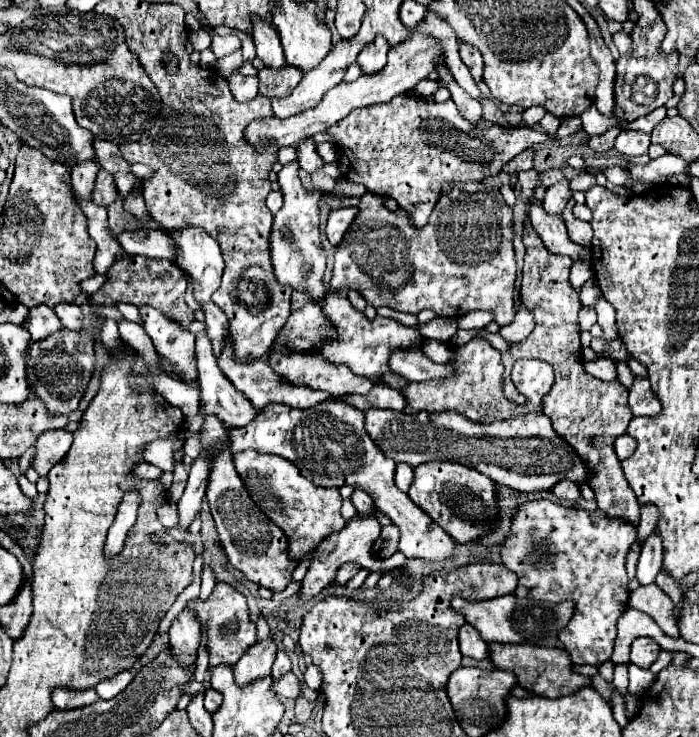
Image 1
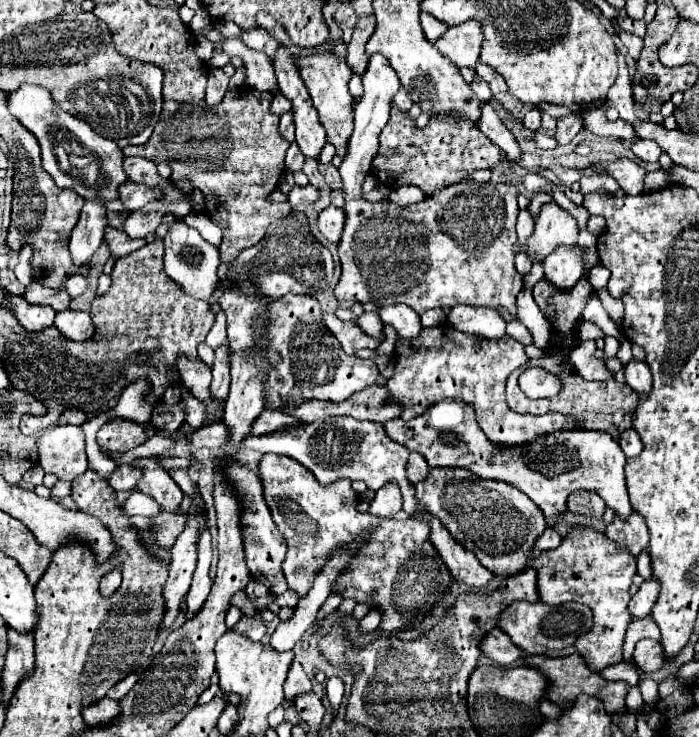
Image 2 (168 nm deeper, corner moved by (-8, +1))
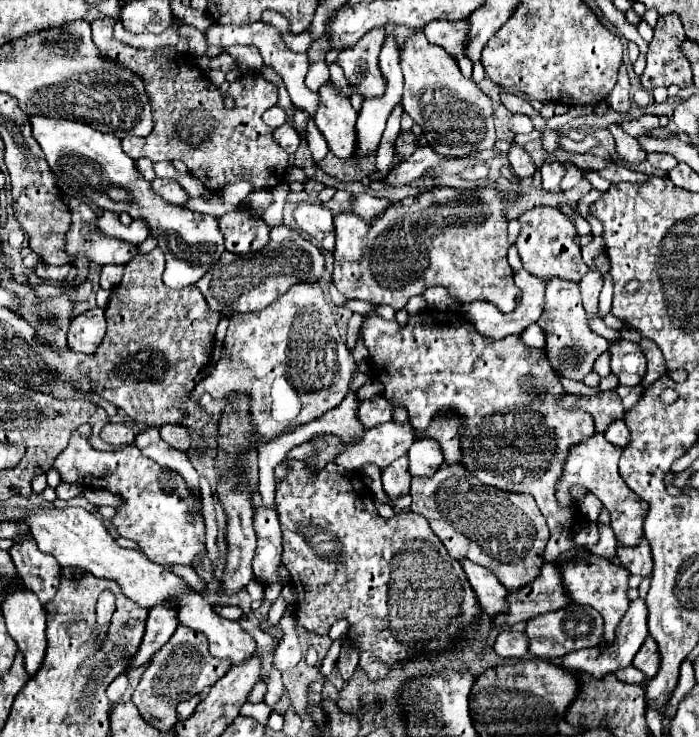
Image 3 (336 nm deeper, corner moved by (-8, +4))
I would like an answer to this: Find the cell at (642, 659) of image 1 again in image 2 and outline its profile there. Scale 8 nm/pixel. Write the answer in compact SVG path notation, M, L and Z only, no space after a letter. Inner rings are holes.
M640 640L636 644L636 650L634 650L634 662L640 666L642 672L650 674L650 672L656 672L664 666L666 662L666 656L664 656L664 650L662 650L662 644L656 642L656 640Z

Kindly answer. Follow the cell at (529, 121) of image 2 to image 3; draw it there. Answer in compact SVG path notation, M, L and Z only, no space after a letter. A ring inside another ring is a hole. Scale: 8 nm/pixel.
M512 115L512 119L508 121L508 127L512 133L530 133L534 129L530 117L526 115Z

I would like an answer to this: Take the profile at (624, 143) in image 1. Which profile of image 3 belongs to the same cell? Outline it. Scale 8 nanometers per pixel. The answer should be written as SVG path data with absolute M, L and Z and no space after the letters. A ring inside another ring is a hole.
M648 153L648 163L650 163L652 167L668 173L670 169L676 167L678 161L676 161L672 155L668 155L668 153Z

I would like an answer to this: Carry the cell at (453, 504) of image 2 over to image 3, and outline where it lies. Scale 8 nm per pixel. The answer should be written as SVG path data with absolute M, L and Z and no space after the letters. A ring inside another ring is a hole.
M460 463L442 465L432 477L412 477L410 509L428 519L432 531L454 559L468 559L482 565L490 569L508 591L518 591L538 577L544 563L544 549L550 539L546 519L538 511L532 495L494 489L494 495L480 497L476 495L478 485L480 481Z

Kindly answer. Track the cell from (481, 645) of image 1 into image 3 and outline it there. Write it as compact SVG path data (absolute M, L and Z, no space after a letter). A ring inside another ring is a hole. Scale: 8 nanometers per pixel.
M504 631L498 635L494 643L494 651L500 657L524 657L528 653L528 643L524 633L516 631Z

